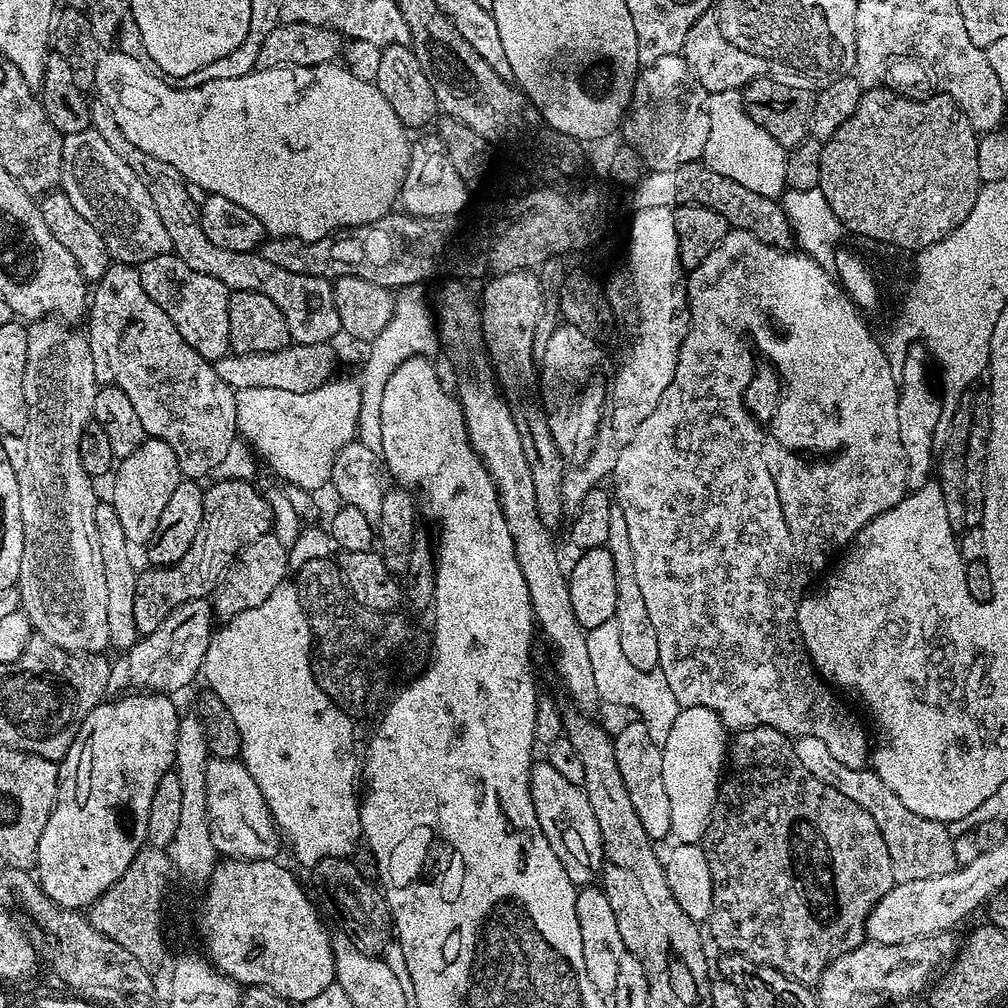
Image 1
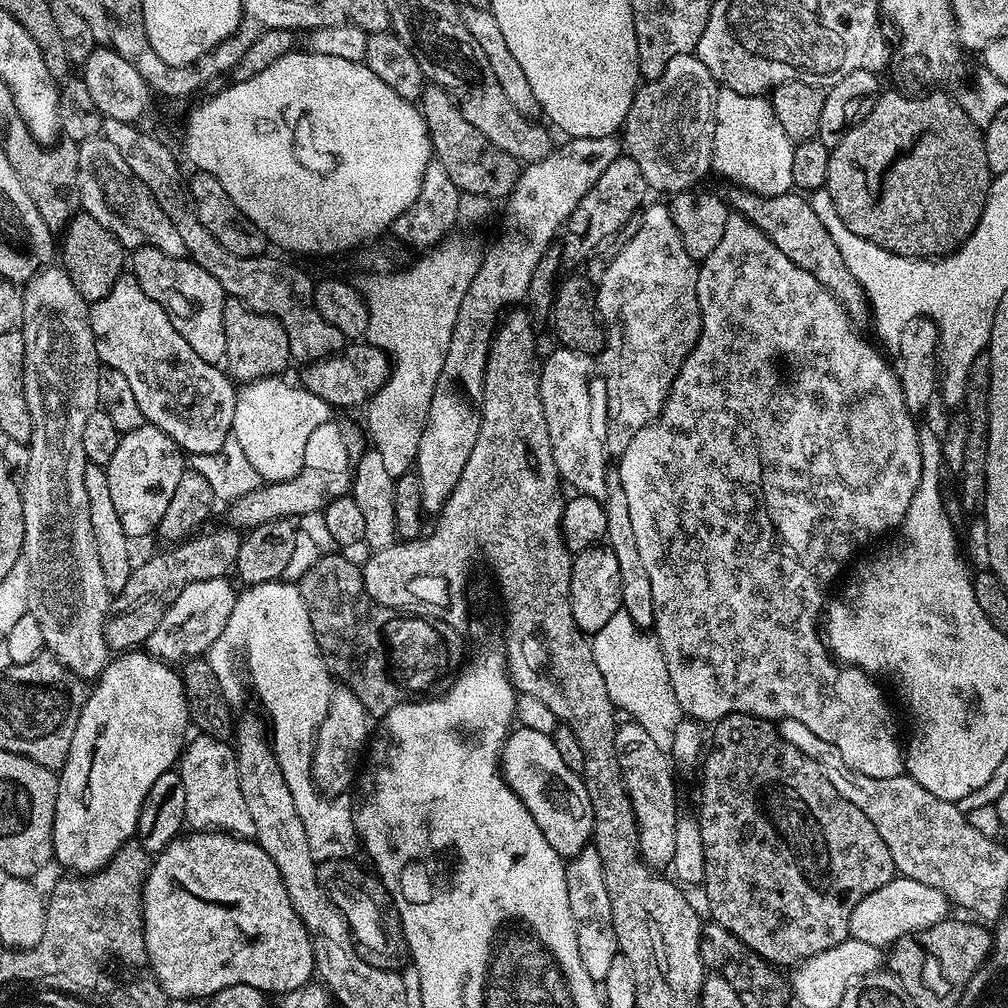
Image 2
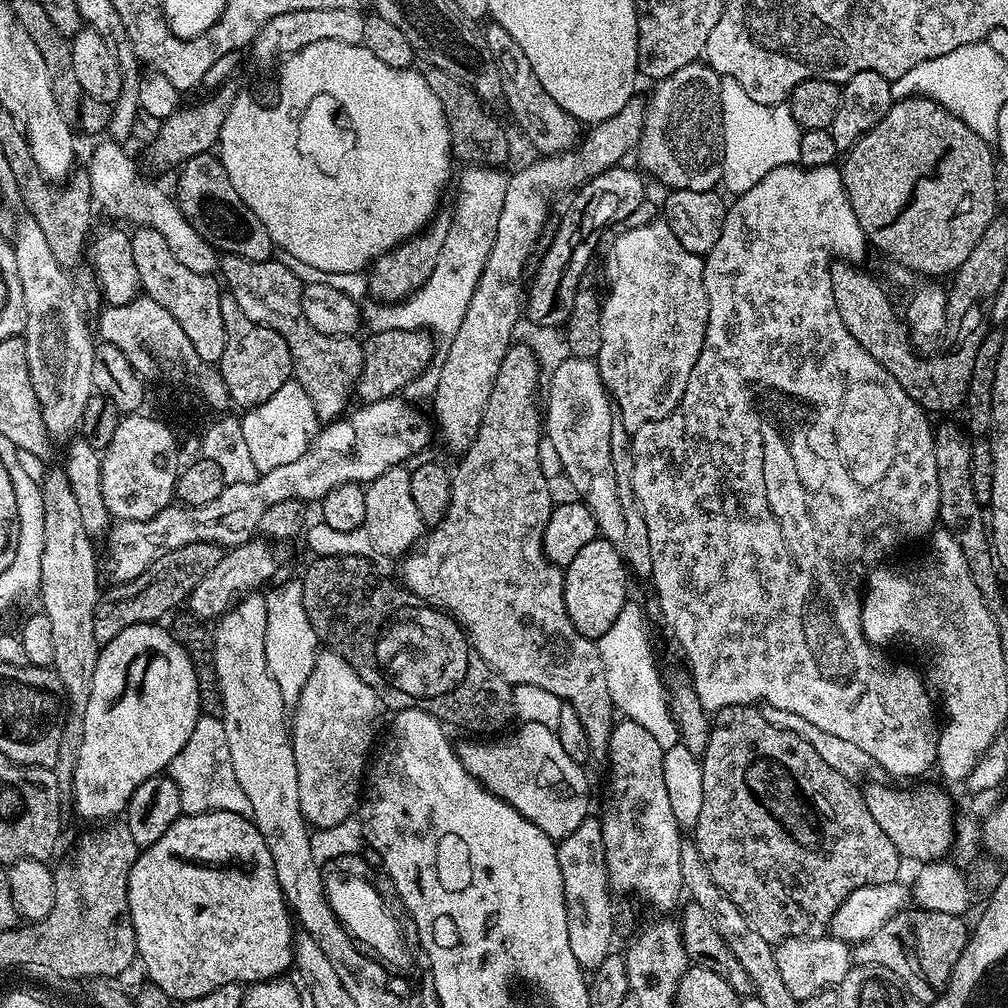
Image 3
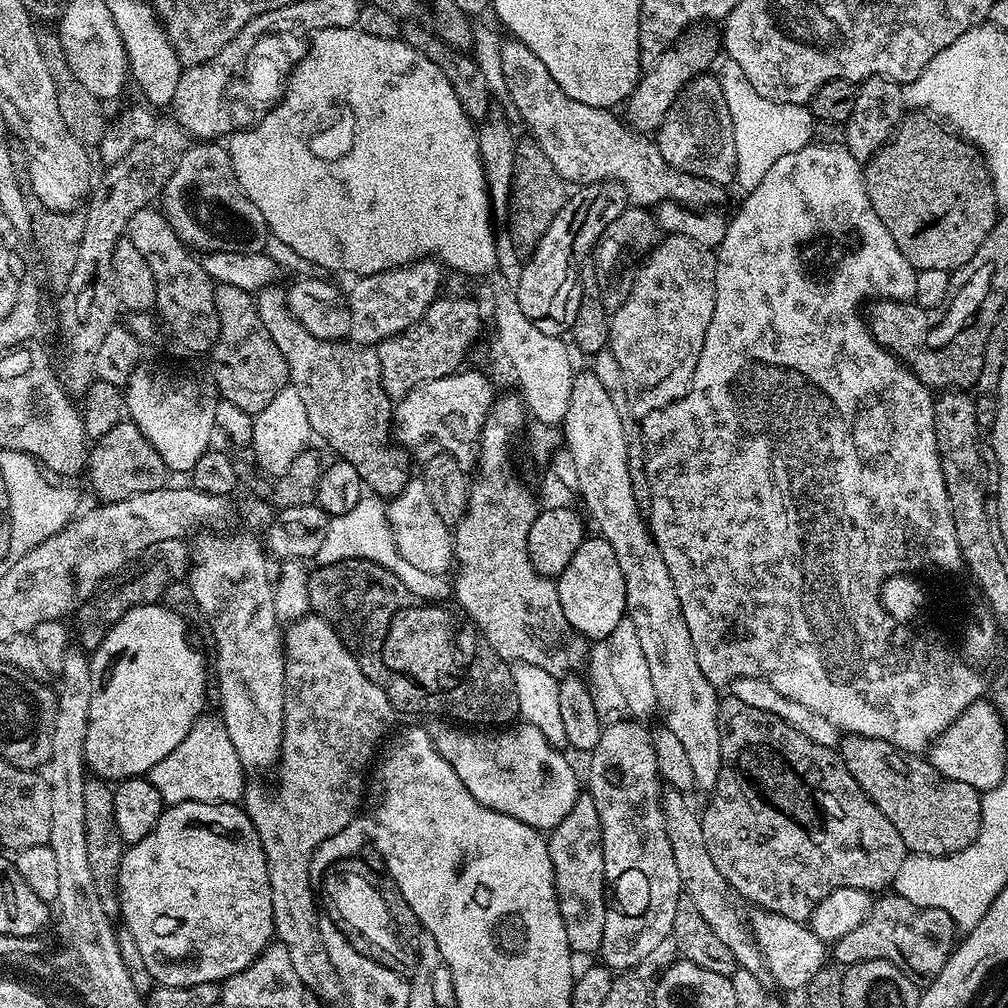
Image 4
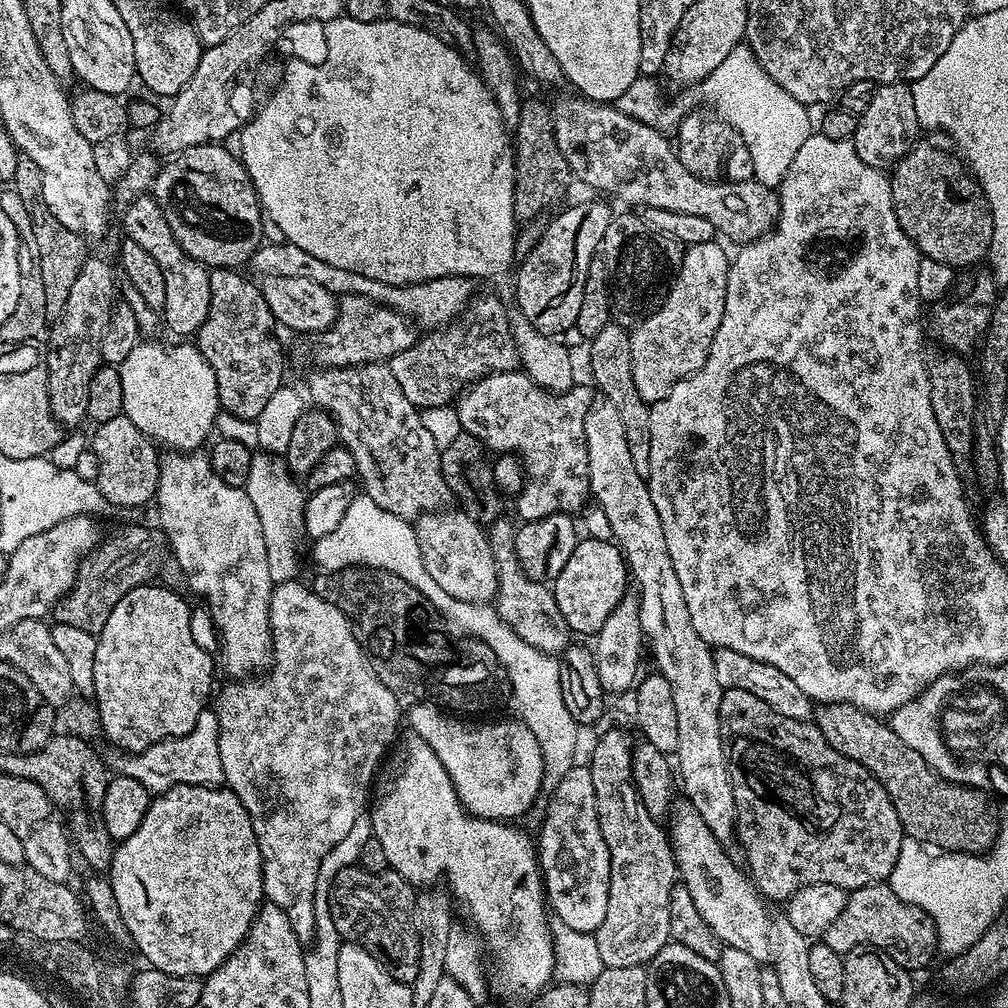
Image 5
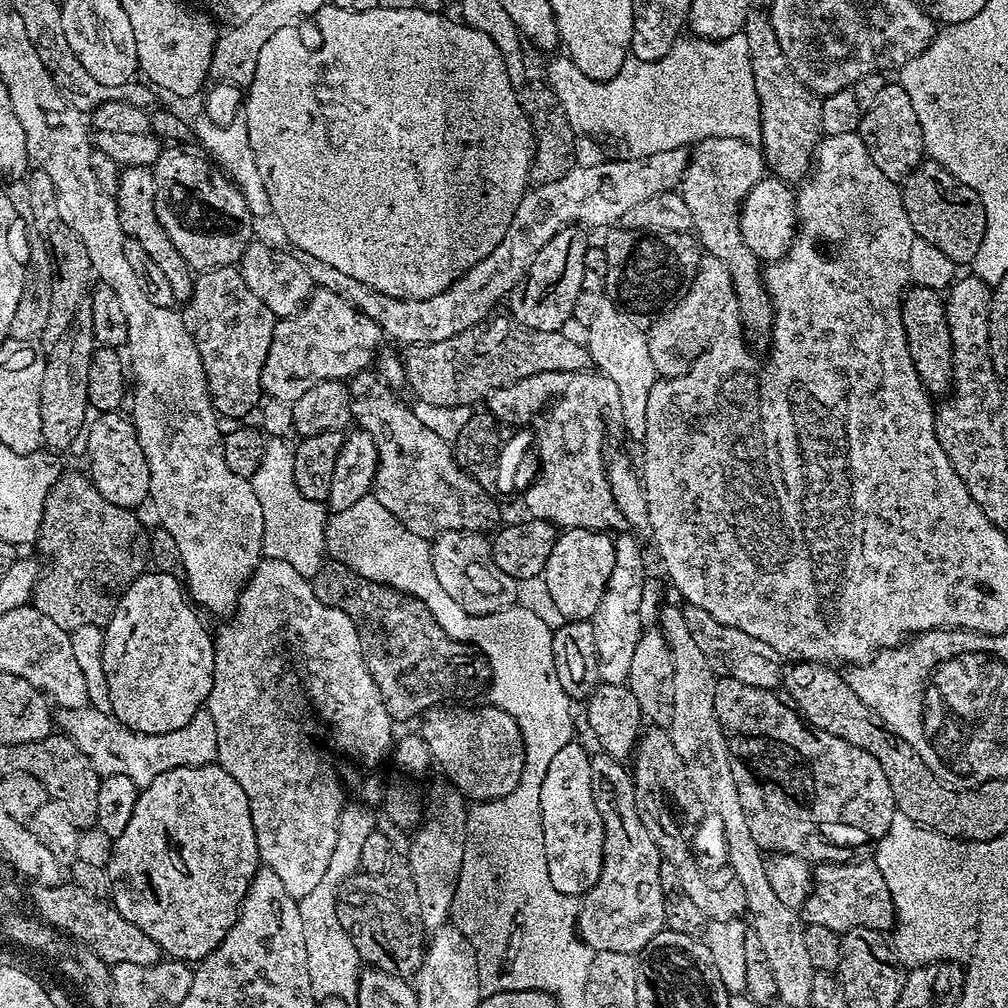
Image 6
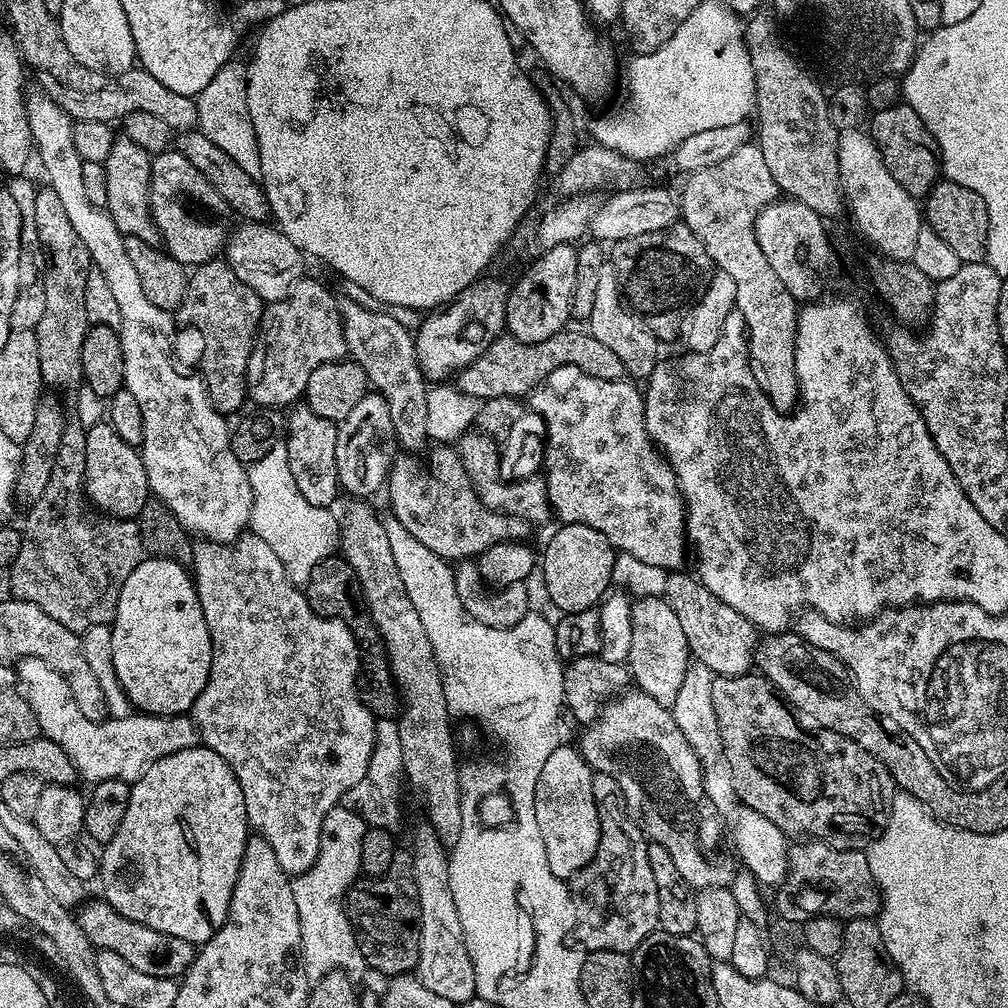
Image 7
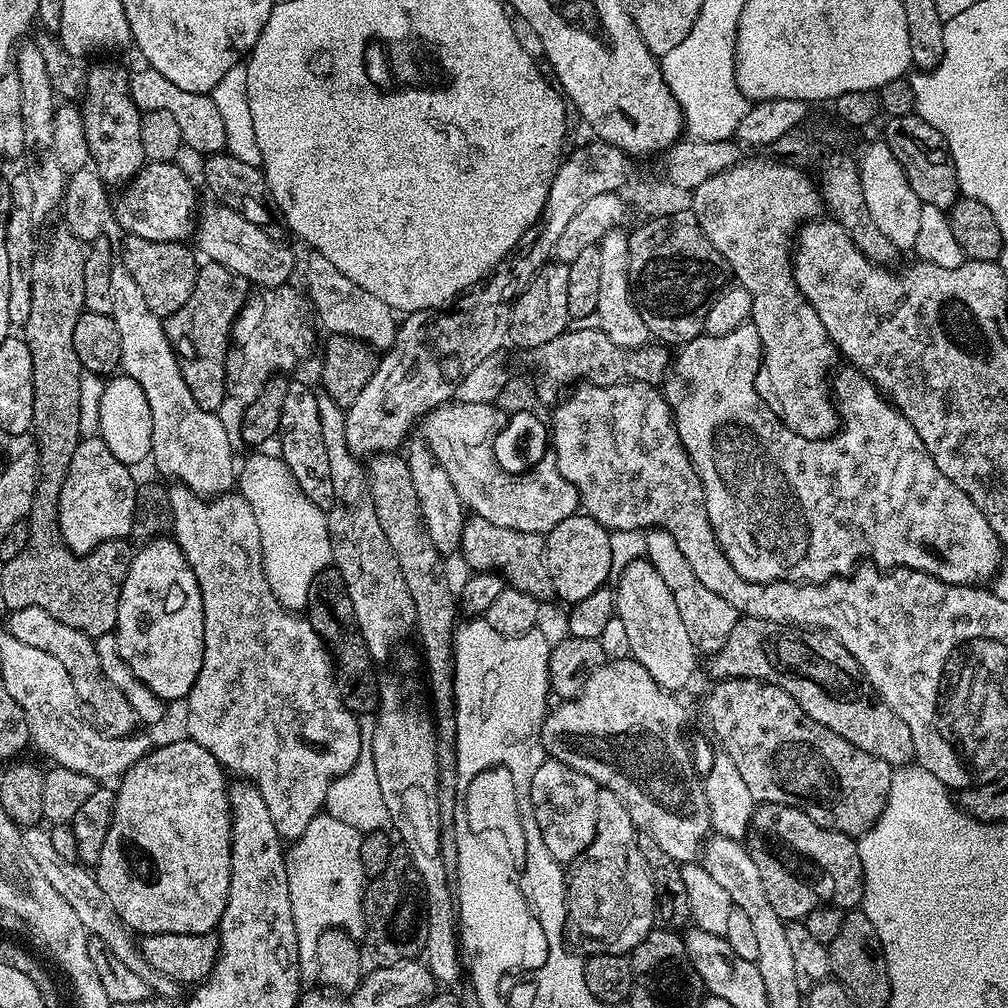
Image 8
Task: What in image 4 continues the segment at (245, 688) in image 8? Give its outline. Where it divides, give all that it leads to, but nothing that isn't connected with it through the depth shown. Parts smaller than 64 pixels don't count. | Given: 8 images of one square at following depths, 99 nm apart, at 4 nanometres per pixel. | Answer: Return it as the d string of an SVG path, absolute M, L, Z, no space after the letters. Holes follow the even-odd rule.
M305 614L287 627L282 636L284 741L275 773L276 797L262 785L249 783L244 789L242 807L268 859L275 939L286 946L298 978L302 978L313 997L340 1002L344 1000L344 987L330 962L330 954L326 954L326 946L322 946L318 930L321 913L316 912L318 900L312 897L314 878L308 871L314 850L357 819L366 796L370 765L378 745L389 735L394 709L380 687L362 674L355 656L327 620Z

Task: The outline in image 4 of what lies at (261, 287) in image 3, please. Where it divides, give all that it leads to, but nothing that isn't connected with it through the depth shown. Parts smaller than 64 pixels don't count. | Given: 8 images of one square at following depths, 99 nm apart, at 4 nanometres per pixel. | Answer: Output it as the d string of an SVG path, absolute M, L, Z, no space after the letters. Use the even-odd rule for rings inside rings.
M270 284L255 293L258 318L286 358L290 387L302 398L313 435L320 436L339 459L349 460L369 491L382 498L396 496L410 479L410 458L392 441L394 402L382 386L378 354L368 346L314 338L290 314L285 289L280 287Z

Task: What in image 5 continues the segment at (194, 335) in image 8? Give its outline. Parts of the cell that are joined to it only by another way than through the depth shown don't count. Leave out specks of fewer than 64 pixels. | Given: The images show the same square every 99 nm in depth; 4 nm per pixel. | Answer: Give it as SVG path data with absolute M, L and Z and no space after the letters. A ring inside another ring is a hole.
M235 268L209 271L210 310L194 343L214 370L221 409L238 418L256 421L274 390L285 383L284 352L276 337L276 319L270 314L270 306L266 306L261 285L247 280L242 273Z

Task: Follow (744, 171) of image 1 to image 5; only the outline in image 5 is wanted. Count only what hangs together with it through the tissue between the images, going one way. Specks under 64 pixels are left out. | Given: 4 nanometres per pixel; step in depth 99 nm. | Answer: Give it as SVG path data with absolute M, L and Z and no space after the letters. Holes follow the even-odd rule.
M741 42L734 50L730 50L730 54L726 54L726 58L718 65L718 70L714 70L705 80L700 81L698 91L704 95L705 102L709 104L707 107L720 119L727 122L740 135L742 142L746 142L746 150L752 159L754 179L762 182L768 188L779 189L790 162L794 162L794 154L798 154L802 142L806 142L806 138L813 135L814 120L808 117L809 109L805 105L799 104L794 98L790 98L790 94L786 94L786 90L779 88L768 77L766 70L762 70L756 55L744 42Z

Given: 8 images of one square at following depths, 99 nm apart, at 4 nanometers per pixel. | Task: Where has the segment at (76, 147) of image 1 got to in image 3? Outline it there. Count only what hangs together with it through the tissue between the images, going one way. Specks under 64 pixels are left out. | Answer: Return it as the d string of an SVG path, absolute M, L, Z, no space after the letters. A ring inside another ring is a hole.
M104 138L99 141L100 145L92 152L92 157L88 160L86 171L90 178L90 190L92 198L97 209L100 208L108 216L113 216L113 221L124 222L120 220L129 220L132 226L141 228L153 228L158 230L158 234L162 234L162 238L166 238L166 246L170 246L174 258L178 258L178 262L182 262L182 266L186 266L186 270L194 270L194 274L199 276L212 276L218 268L218 252L212 247L210 242L206 242L202 238L202 234L198 234L198 230L194 230L194 226L190 226L190 222L182 214L179 204L171 195L168 196L156 184L151 184L148 180L143 180L139 172L136 170L136 164L130 157L124 153L125 145L111 138Z

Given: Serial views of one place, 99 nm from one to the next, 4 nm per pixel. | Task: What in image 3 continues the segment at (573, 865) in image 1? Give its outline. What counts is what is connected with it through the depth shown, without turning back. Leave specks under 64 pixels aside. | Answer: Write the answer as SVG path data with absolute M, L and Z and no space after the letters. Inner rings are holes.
M530 722L521 723L517 732L509 731L499 738L480 738L475 744L468 740L465 744L455 745L456 756L466 769L482 787L493 792L499 800L505 800L510 807L518 810L525 820L534 822L538 830L542 830L554 842L566 838L566 834L578 830L582 822L590 815L588 808L588 780L584 777L585 769L562 750L562 742L556 737L555 731L544 724Z

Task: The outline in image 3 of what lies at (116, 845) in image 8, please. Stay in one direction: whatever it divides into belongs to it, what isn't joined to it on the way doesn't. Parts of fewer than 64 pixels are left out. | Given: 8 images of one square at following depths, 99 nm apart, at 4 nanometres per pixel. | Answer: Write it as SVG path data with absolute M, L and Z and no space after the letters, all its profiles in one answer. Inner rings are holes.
M203 812L193 816L182 814L165 830L150 847L141 851L140 857L132 863L128 875L128 905L130 918L136 935L136 951L143 964L147 979L156 984L171 996L173 1001L183 1002L202 998L202 994L210 994L210 990L218 990L218 986L239 984L247 986L258 980L275 980L283 977L284 972L293 967L292 941L294 939L294 922L290 917L290 909L284 903L284 895L278 886L278 878L274 874L274 858L270 858L270 850L266 850L266 842L262 834L248 816L238 816L229 812Z

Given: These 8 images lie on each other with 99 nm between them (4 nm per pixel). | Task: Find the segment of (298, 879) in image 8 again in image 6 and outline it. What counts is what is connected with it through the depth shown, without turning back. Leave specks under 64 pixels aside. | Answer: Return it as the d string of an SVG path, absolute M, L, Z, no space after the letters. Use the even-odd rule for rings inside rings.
M349 802L345 804L342 814L336 823L336 845L334 854L330 854L330 866L326 866L326 874L322 874L322 882L310 890L299 900L302 914L302 934L306 942L306 970L310 970L310 986L313 993L320 998L355 1001L356 986L360 982L362 961L358 950L354 950L354 942L342 930L342 922L338 922L336 909L336 890L348 876L355 876L362 858L362 845L366 837L377 831L376 816L367 803Z

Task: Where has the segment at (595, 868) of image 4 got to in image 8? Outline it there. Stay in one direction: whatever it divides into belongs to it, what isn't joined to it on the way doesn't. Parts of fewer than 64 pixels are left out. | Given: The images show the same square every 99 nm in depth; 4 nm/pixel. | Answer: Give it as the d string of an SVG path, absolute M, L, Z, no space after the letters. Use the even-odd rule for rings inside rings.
M546 758L530 782L530 798L542 842L552 857L561 862L579 858L594 842L598 826L598 794L600 788L586 774L566 766L562 762Z

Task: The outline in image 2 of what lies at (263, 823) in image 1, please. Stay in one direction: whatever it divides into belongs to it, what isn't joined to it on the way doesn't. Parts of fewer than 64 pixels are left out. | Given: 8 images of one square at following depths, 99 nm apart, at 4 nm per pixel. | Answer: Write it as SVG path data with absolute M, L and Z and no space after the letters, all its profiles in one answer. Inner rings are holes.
M203 734L195 738L187 741L178 761L182 786L186 786L184 818L187 827L192 830L219 830L227 832L230 836L255 837L254 818L250 818L246 798L242 798L242 786L233 745Z

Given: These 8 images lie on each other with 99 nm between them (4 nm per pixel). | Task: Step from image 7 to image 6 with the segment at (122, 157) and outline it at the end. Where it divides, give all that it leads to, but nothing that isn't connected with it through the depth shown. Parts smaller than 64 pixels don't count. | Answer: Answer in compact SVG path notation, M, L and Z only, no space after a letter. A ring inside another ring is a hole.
M128 166L121 172L124 173L116 180L114 199L118 210L118 222L122 226L125 237L138 242L138 246L142 246L142 250L146 250L146 254L150 254L154 266L158 266L166 274L166 280L170 282L170 288L174 290L176 301L187 301L188 297L192 295L194 270L188 265L186 258L182 258L182 254L178 254L178 250L174 250L174 242L170 242L170 234L166 234L162 222L158 222L158 214L154 206L156 183L151 167Z

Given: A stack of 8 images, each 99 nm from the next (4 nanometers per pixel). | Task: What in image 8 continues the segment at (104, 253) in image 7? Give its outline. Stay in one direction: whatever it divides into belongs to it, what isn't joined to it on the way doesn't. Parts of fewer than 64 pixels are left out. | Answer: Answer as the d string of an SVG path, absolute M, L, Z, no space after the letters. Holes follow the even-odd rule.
M123 263L112 265L110 291L114 298L112 317L118 326L120 335L120 363L123 375L129 376L142 386L150 406L150 418L153 419L151 459L156 459L156 468L164 476L173 476L181 480L189 492L197 496L211 498L231 489L234 484L234 466L232 470L232 440L224 429L217 413L202 410L182 378L180 362L176 351L168 341L164 329L164 320L146 306L138 282L130 278Z

